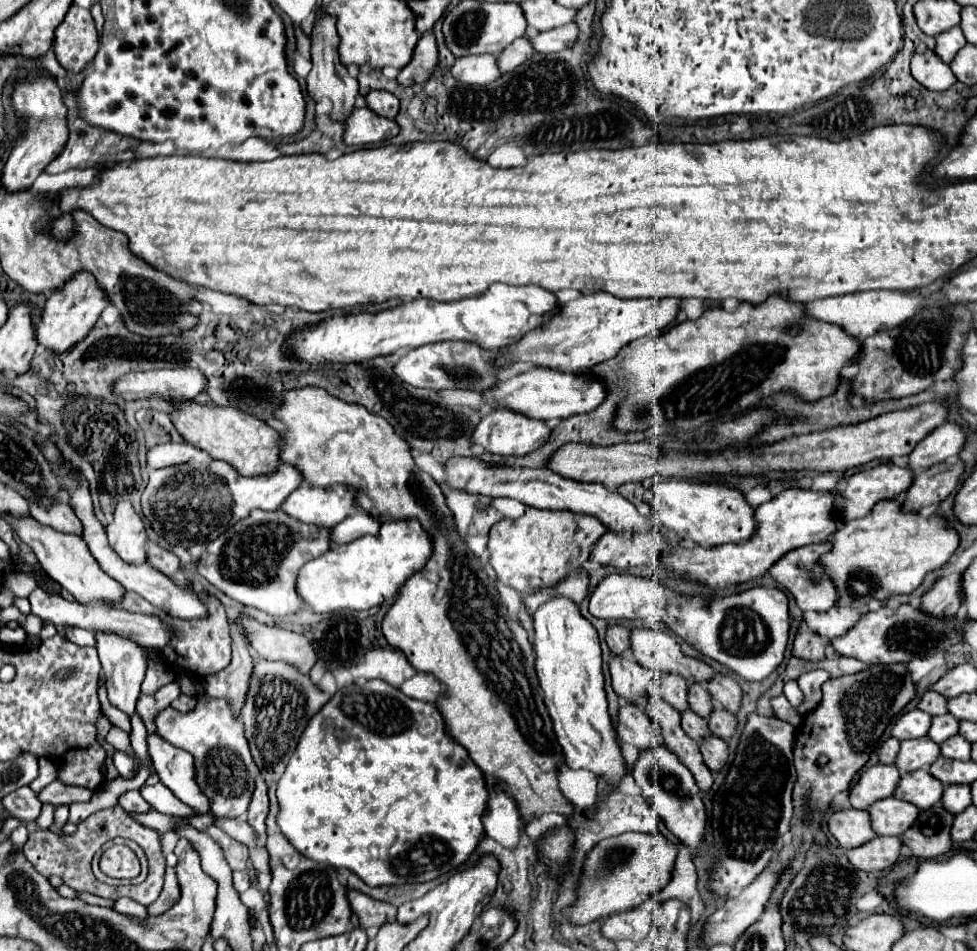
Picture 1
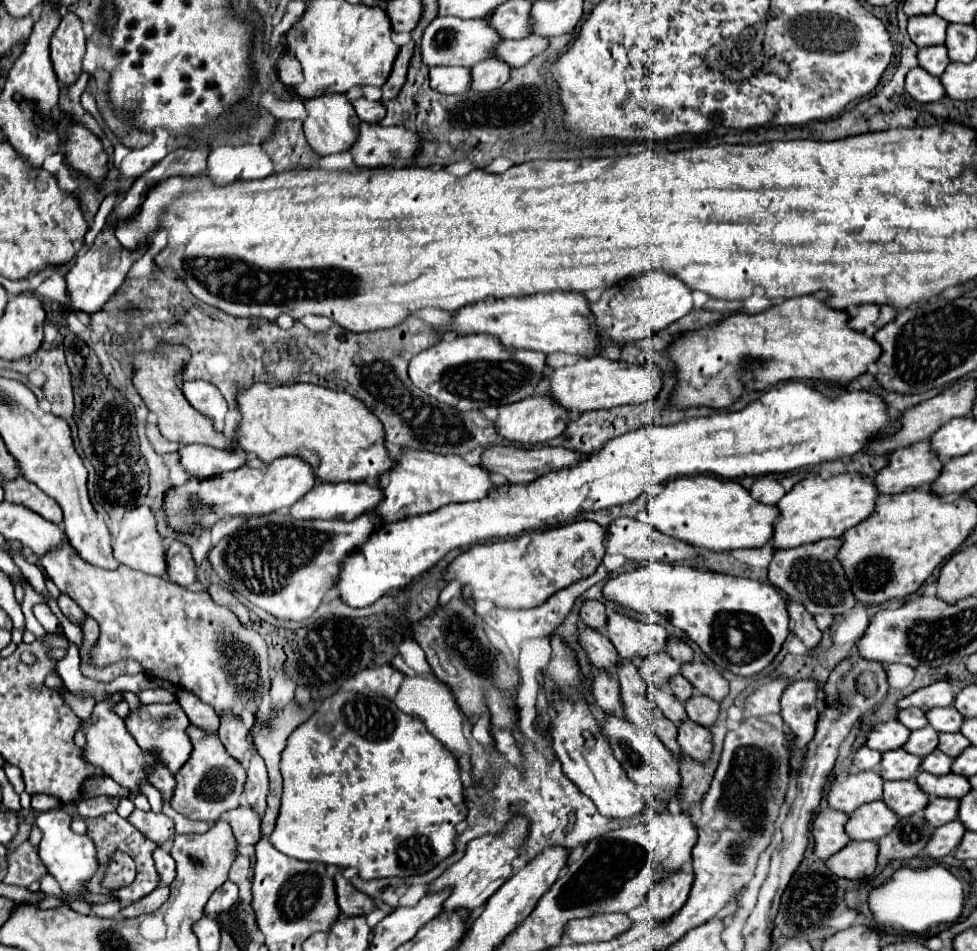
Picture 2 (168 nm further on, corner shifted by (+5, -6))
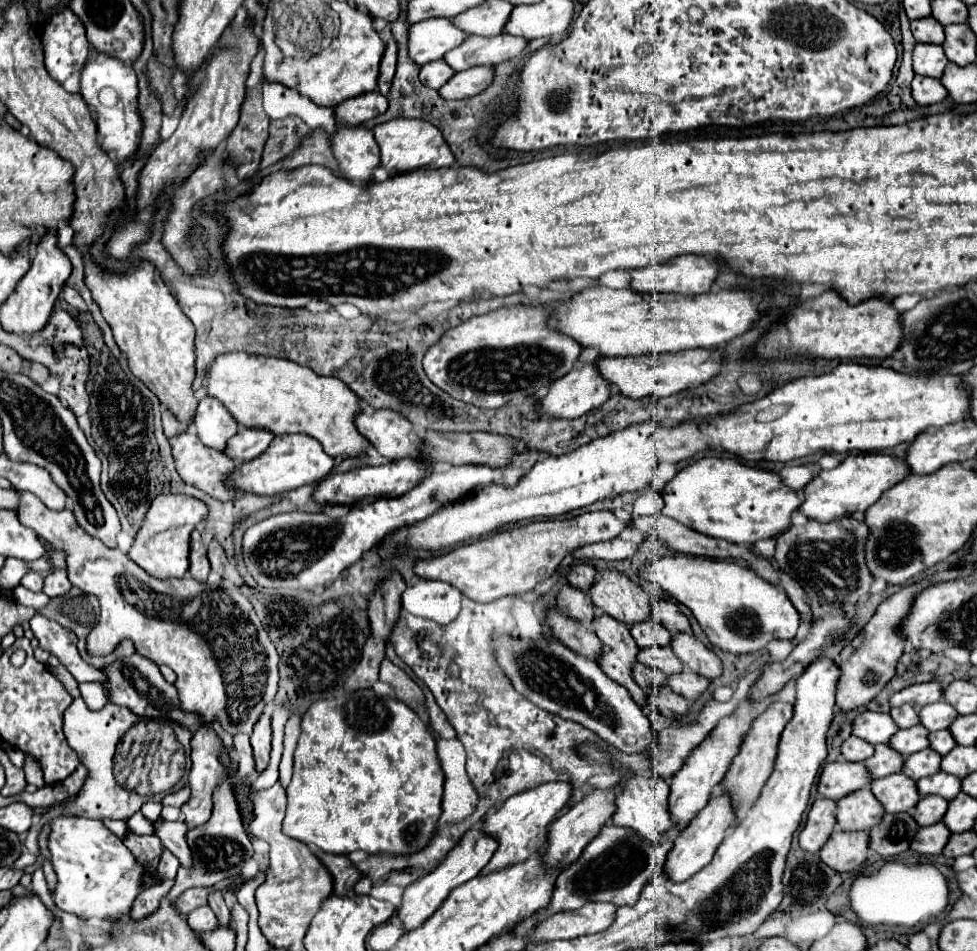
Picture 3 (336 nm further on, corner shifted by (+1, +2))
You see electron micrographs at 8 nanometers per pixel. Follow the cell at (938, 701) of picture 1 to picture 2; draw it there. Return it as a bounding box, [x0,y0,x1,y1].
[897,707,927,731]

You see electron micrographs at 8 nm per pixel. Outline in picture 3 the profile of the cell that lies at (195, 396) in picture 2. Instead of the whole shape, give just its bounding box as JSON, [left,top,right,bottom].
[195,395,239,451]

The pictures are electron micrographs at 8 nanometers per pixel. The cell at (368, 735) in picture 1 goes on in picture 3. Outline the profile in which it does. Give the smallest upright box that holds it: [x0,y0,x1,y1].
[283,689,443,855]

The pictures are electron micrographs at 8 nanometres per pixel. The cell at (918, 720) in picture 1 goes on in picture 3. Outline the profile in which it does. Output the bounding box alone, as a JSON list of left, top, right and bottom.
[853,711,899,745]

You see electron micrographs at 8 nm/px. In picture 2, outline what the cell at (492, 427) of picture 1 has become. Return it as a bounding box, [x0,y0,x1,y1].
[495,395,571,443]

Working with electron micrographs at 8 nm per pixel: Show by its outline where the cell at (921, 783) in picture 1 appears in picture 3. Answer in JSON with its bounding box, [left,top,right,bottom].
[871,773,921,813]

